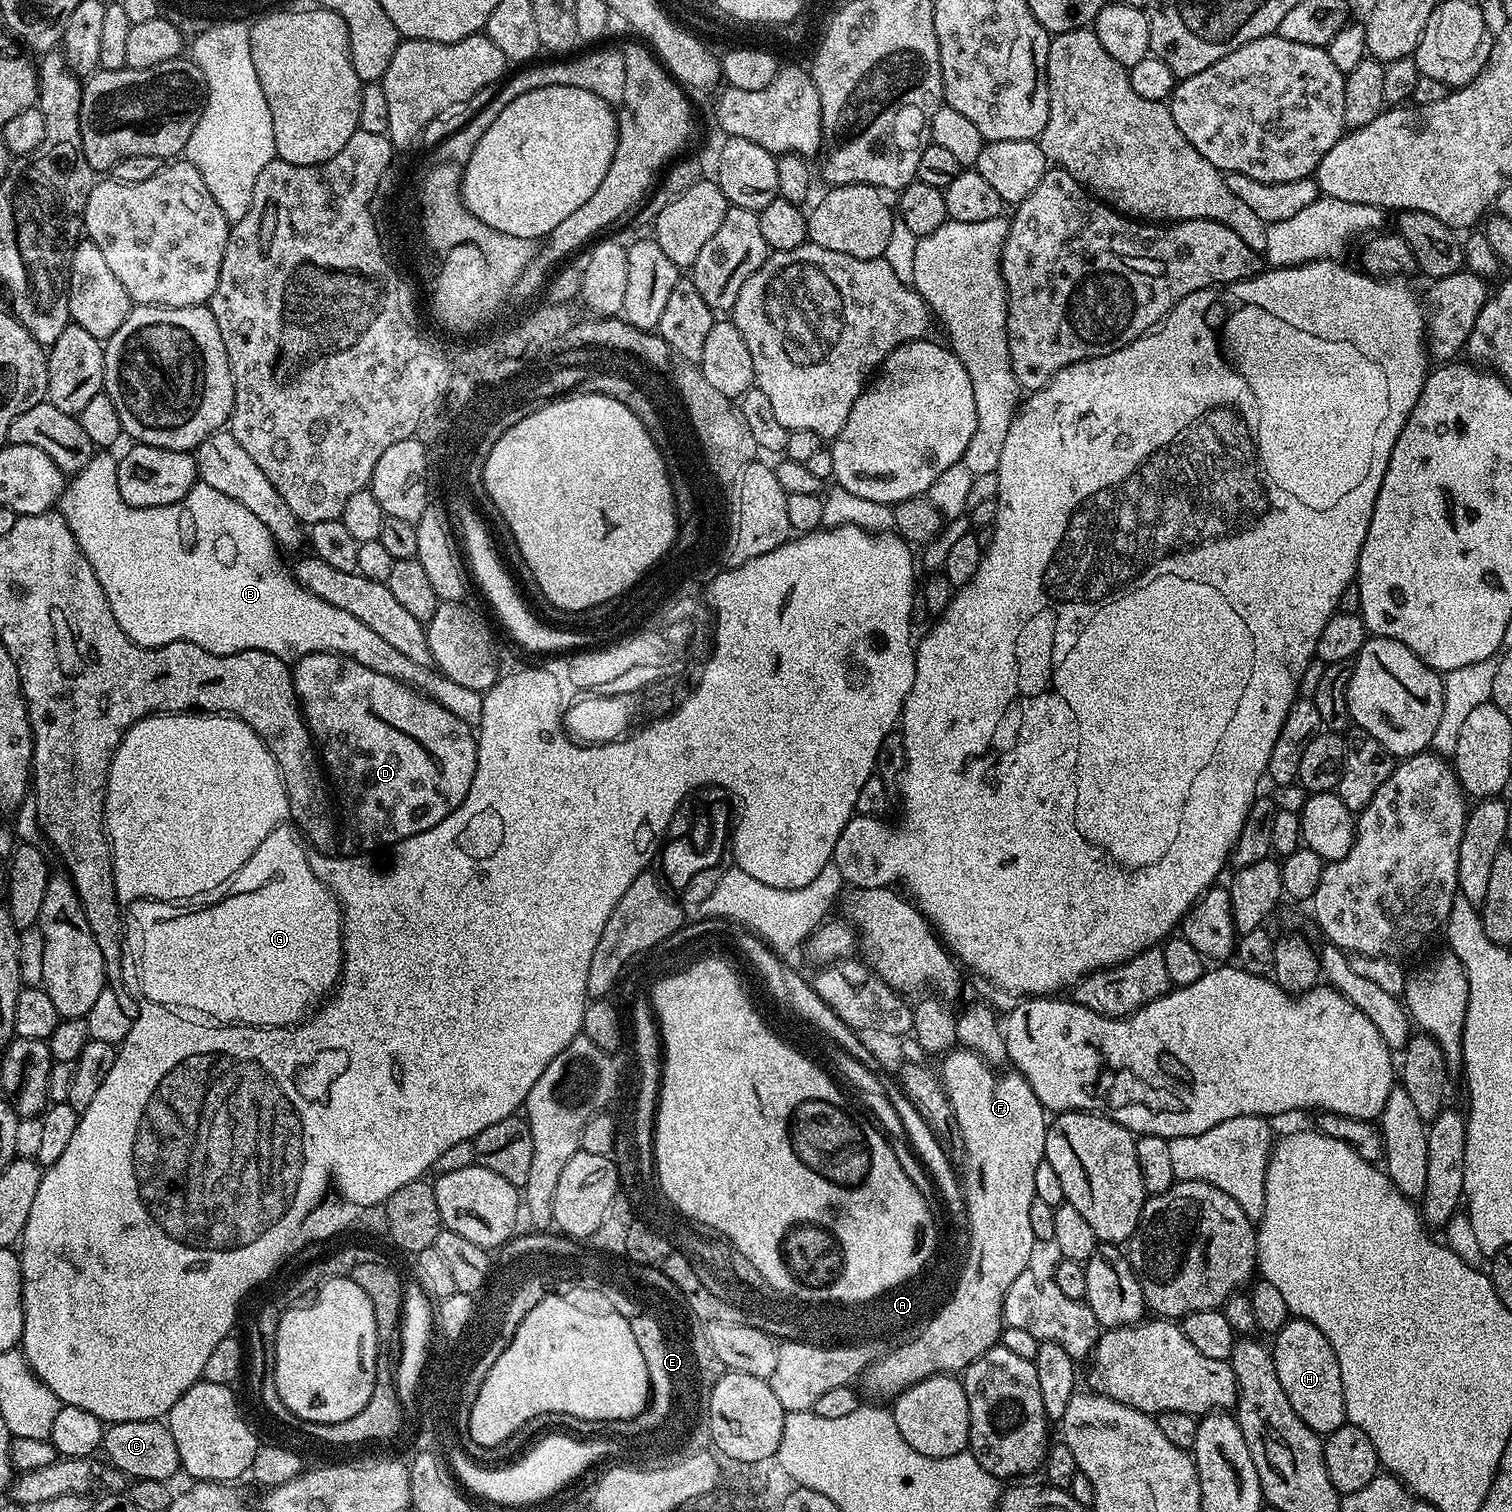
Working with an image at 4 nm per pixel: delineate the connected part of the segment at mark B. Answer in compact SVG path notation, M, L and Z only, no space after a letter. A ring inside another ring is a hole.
M112 454L93 455L92 461L65 483L64 492L60 496L58 511L64 517L66 526L70 526L70 534L74 534L82 554L86 554L98 582L106 594L106 602L110 602L110 610L114 610L114 618L118 618L118 626L122 626L125 634L138 646L161 648L170 642L194 642L194 646L202 646L202 650L210 650L219 656L234 654L242 650L266 650L266 654L274 654L285 662L295 662L306 654L314 654L315 652L337 652L339 656L351 656L362 666L370 666L370 670L378 670L378 674L386 674L410 688L423 692L432 700L437 700L446 710L450 710L455 716L462 718L462 722L466 722L469 726L479 725L482 718L482 702L484 701L481 693L470 690L470 686L458 686L458 682L446 679L443 674L431 667L423 668L410 662L410 658L406 658L406 654L394 650L394 646L386 643L380 635L374 634L374 630L370 630L370 626L366 626L366 622L358 622L358 618L354 618L354 614L346 614L346 610L338 610L338 606L330 606L330 602L322 602L322 598L318 598L313 592L306 591L303 586L296 582L295 575L289 569L287 572L280 565L279 554L281 555L281 553L278 551L276 541L272 539L270 530L266 530L266 526L262 526L262 522L258 522L258 518L254 518L254 514L250 514L250 510L246 510L246 506L242 506L242 502L234 502L234 498L226 498L226 494L214 490L214 486L206 486L197 482L186 494L186 498L173 504L154 506L153 508L131 508L122 498L122 494L118 494L117 457L108 455Z

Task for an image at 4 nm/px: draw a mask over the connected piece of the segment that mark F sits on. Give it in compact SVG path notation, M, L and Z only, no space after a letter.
M957 1047L955 1050L949 1051L947 1055L943 1057L944 1060L944 1074L942 1073L942 1083L945 1094L948 1096L949 1104L952 1107L952 1116L957 1120L957 1129L960 1132L960 1137L963 1140L962 1147L962 1155L964 1154L964 1172L962 1168L962 1191L964 1194L964 1208L966 1209L966 1213L968 1212L968 1224L966 1223L966 1232L967 1232L967 1241L968 1241L968 1257L965 1259L967 1263L967 1271L964 1272L964 1279L960 1281L960 1289L959 1292L956 1293L956 1300L952 1300L952 1304L948 1305L948 1308L944 1309L944 1314L940 1316L939 1320L936 1320L934 1324L932 1324L931 1328L928 1328L927 1332L924 1333L924 1336L919 1337L918 1341L913 1341L909 1339L905 1342L901 1348L896 1348L893 1352L888 1352L884 1357L873 1359L872 1363L868 1365L866 1369L866 1379L868 1378L868 1388L873 1392L876 1396L889 1396L889 1398L895 1398L900 1395L901 1392L906 1391L910 1386L914 1386L918 1382L925 1380L926 1378L930 1378L931 1376L935 1376L937 1374L960 1374L963 1373L965 1368L968 1368L972 1363L975 1362L978 1358L982 1358L982 1354L986 1354L986 1350L990 1350L991 1348L997 1347L1000 1333L1004 1331L1006 1325L1004 1323L1004 1299L1006 1298L1006 1290L1010 1290L1010 1286L1014 1282L1014 1278L1018 1278L1018 1274L1022 1274L1023 1272L1029 1271L1030 1265L1028 1264L1032 1260L1032 1247L1038 1244L1036 1239L1036 1235L1034 1234L1034 1229L1030 1227L1030 1202L1036 1199L1036 1191L1034 1190L1034 1170L1038 1170L1038 1162L1042 1162L1044 1158L1044 1147L1046 1146L1046 1134L1048 1133L1048 1125L1049 1121L1047 1119L1044 1120L1044 1116L1046 1117L1046 1109L1044 1105L1038 1102L1038 1094L1034 1094L1034 1090L1030 1086L1030 1082L1026 1082L1026 1078L1020 1072L1015 1070L1007 1070L1008 1072L1000 1072L1004 1070L997 1070L993 1065L988 1064L986 1061L981 1058L976 1052L971 1052L968 1048Z

